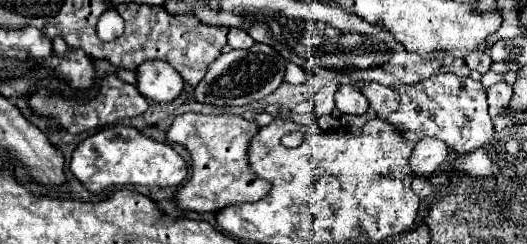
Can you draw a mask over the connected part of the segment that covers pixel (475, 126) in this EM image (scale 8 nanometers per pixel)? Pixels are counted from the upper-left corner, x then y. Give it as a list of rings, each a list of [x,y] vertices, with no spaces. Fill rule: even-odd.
[[[440,72],[422,80],[420,84],[400,88],[386,88],[376,82],[358,82],[356,88],[360,88],[360,92],[368,98],[370,108],[380,120],[396,126],[400,136],[414,144],[422,138],[438,138],[444,140],[452,152],[464,154],[484,146],[494,134],[484,86],[482,82],[476,82],[472,78],[460,78],[452,72]]]

